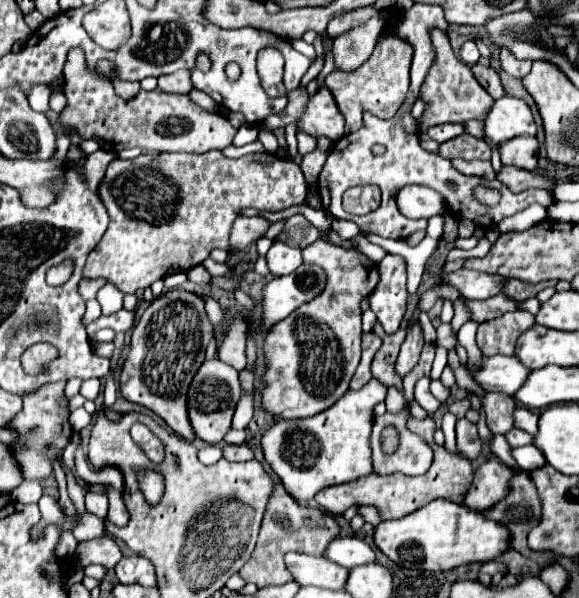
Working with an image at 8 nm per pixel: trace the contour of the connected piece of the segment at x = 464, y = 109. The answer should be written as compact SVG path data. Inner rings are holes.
M431 28L429 34L431 34L431 44L435 48L435 60L425 76L425 82L423 82L421 94L419 94L419 98L425 102L425 112L421 118L417 118L417 128L419 128L421 136L427 132L427 128L431 128L435 124L463 122L463 120L471 120L471 118L481 120L481 114L485 114L485 110L489 110L489 106L493 104L493 98L473 78L471 68L453 54L447 34L439 28Z

